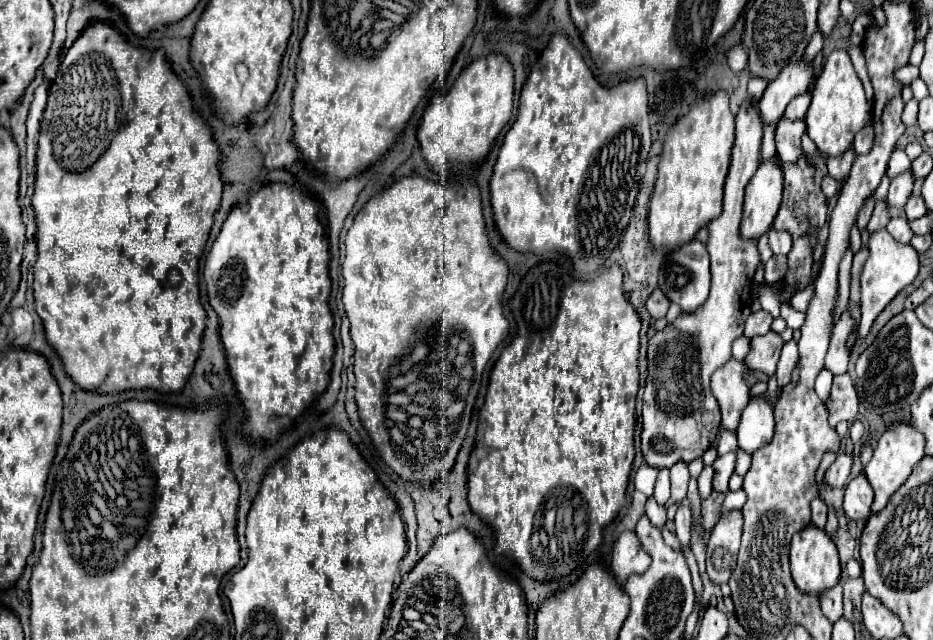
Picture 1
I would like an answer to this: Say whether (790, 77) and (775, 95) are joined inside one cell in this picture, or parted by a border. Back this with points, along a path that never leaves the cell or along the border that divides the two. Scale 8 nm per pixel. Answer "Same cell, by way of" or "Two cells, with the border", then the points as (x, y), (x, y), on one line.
Same cell, by way of (788, 86)

